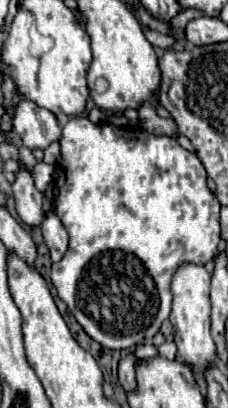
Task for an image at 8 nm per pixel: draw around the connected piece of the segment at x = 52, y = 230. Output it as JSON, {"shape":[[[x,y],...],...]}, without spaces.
{"shape":[[[48,213],[44,217],[42,235],[50,249],[52,261],[58,263],[64,257],[64,251],[68,251],[68,231],[64,231],[64,225],[60,223],[60,219],[54,213]]]}

